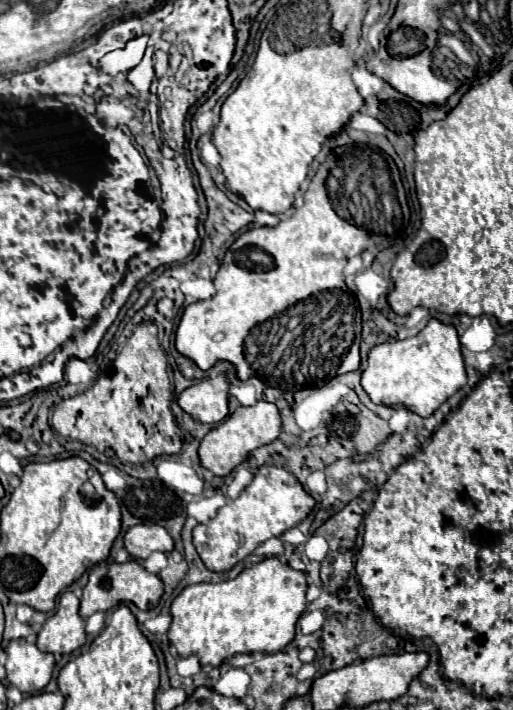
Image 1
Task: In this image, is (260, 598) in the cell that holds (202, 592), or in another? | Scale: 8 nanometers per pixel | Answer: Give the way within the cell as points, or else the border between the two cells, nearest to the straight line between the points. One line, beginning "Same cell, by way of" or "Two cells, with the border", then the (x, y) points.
Same cell, by way of (230, 599)

